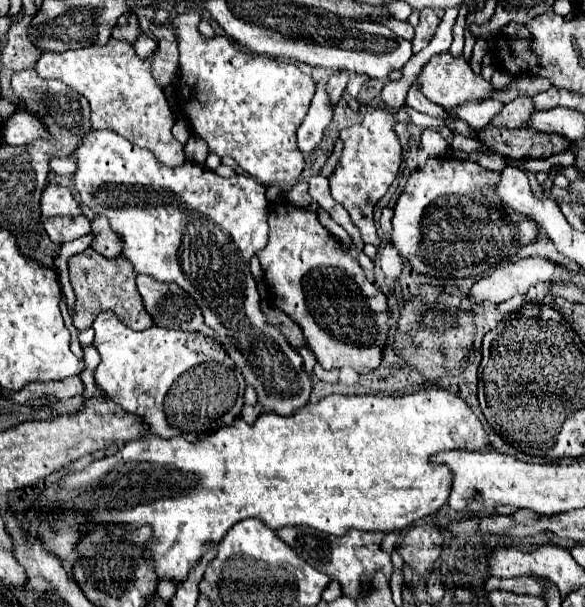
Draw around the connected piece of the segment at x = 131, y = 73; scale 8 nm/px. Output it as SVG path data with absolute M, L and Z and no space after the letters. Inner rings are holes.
M111 37L107 45L103 47L87 47L87 49L73 49L65 53L45 53L37 61L37 75L59 79L65 85L69 85L73 91L81 93L89 105L91 105L91 125L93 129L111 129L119 135L123 135L127 141L131 141L137 147L147 147L155 153L157 161L161 161L167 167L181 167L185 163L183 145L173 137L173 115L171 107L167 103L167 97L163 89L159 89L149 73L149 61L141 61L129 41Z

